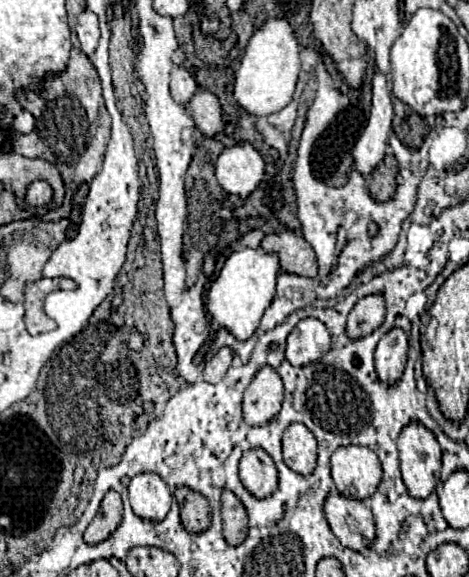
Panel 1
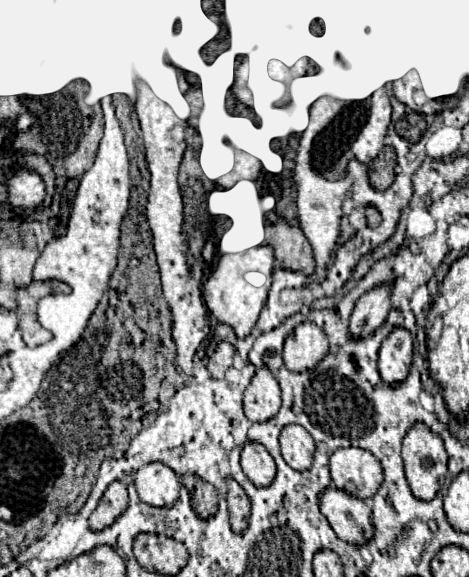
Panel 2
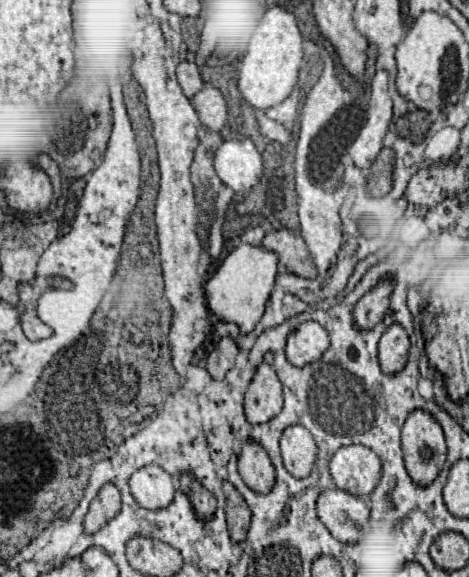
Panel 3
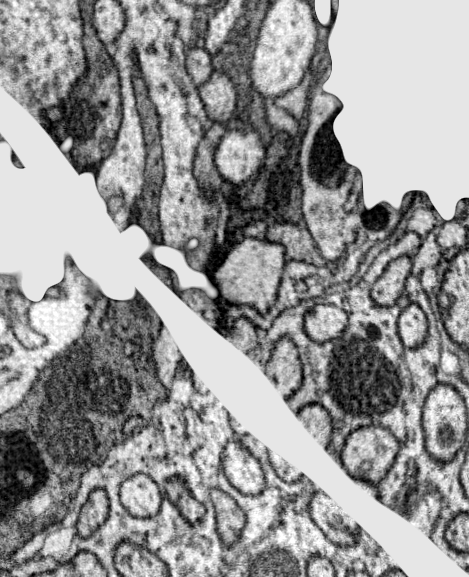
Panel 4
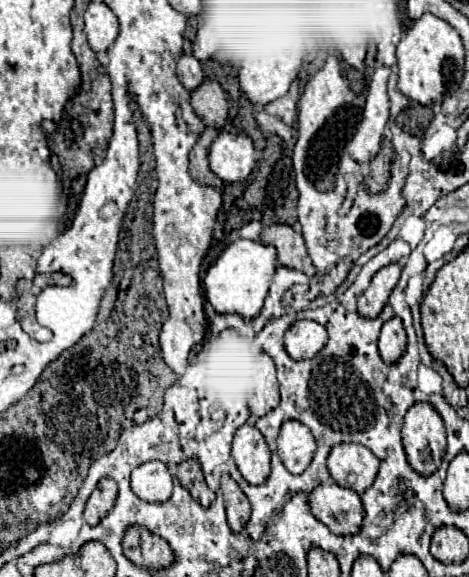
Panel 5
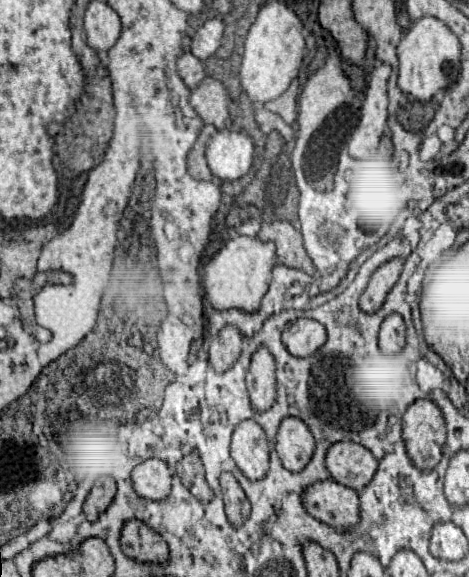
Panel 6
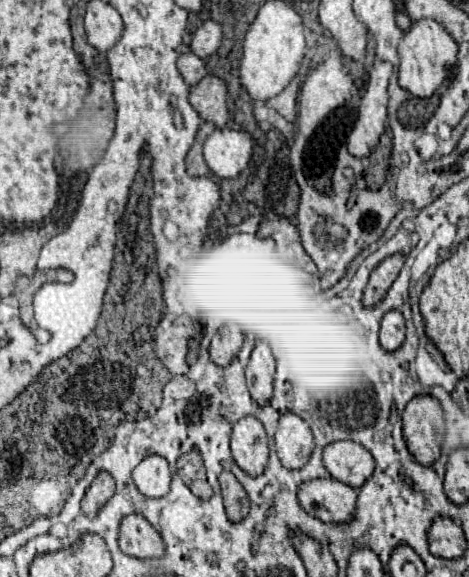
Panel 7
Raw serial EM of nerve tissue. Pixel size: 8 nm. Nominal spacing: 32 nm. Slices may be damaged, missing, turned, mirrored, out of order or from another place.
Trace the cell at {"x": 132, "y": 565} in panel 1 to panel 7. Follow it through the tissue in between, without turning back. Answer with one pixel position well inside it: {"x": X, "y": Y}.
{"x": 138, "y": 538}

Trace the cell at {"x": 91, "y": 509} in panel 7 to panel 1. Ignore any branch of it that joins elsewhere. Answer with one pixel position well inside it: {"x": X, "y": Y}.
{"x": 110, "y": 513}

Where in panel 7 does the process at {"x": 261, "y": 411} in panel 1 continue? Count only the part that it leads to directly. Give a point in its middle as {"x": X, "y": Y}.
{"x": 261, "y": 370}

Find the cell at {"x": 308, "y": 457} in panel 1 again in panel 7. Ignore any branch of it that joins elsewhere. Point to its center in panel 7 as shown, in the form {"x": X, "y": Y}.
{"x": 295, "y": 442}

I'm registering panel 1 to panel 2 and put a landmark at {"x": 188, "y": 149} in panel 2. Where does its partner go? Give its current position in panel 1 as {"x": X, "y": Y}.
{"x": 195, "y": 151}

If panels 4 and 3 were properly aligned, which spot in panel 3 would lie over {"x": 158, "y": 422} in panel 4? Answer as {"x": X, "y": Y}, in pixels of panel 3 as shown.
{"x": 171, "y": 410}

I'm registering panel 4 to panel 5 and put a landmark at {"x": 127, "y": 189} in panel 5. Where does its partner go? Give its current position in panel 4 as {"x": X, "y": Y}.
{"x": 134, "y": 182}

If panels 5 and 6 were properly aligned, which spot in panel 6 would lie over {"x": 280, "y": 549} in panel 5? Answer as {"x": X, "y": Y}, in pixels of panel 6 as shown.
{"x": 280, "y": 549}

